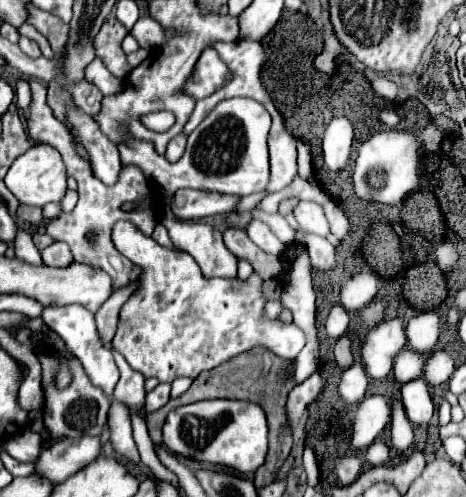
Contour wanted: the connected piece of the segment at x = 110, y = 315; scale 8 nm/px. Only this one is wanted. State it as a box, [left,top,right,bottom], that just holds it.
[95,280,139,348]

